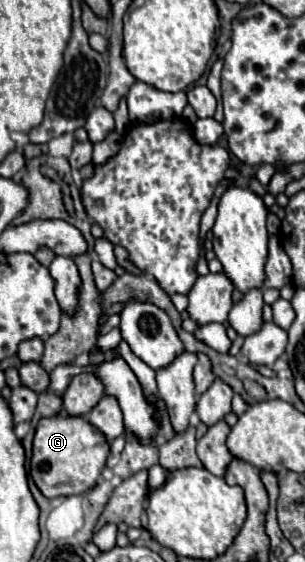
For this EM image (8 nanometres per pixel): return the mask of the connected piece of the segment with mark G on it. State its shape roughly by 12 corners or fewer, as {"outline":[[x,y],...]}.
{"outline":[[85,418],[37,424],[31,478],[45,498],[97,482],[109,442]]}

